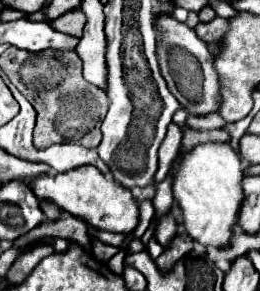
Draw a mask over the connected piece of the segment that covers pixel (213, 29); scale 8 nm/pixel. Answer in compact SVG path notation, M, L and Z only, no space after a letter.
M216 16L215 19L208 23L199 23L195 31L201 40L209 43L211 41L220 40L228 29L229 25L227 19Z

